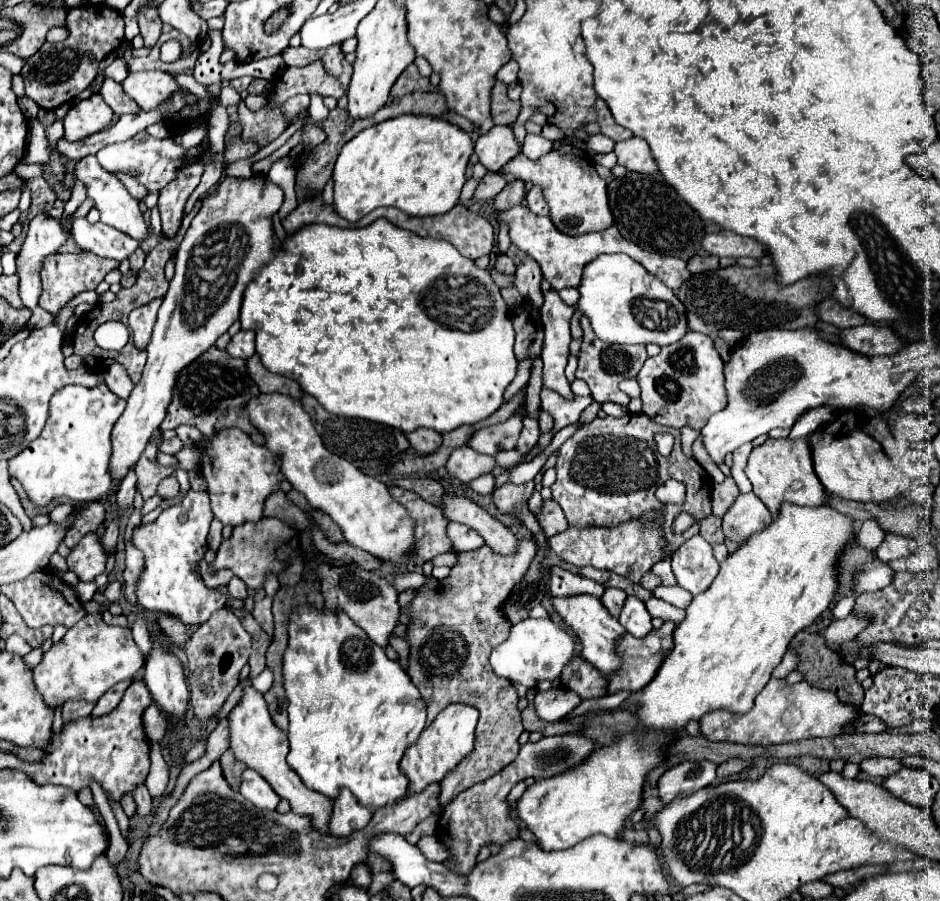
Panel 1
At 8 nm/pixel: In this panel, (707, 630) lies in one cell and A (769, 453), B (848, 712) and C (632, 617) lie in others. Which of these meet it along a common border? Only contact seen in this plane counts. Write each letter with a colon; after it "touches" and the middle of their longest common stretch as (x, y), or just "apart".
A: touches (797, 505)
B: touches (734, 711)
C: apart

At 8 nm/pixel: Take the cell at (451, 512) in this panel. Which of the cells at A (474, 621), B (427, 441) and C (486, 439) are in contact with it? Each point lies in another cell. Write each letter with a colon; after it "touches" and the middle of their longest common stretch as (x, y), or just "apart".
A: touches (503, 554)
B: apart
C: apart

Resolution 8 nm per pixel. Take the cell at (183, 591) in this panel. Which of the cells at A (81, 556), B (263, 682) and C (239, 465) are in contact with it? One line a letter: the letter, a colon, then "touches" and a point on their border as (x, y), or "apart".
A: apart
B: apart
C: touches (210, 504)

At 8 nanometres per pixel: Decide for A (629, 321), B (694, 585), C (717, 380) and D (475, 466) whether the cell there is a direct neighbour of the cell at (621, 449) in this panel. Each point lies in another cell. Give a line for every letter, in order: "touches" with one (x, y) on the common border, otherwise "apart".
A: apart
B: touches (683, 543)
C: touches (659, 423)
D: apart

